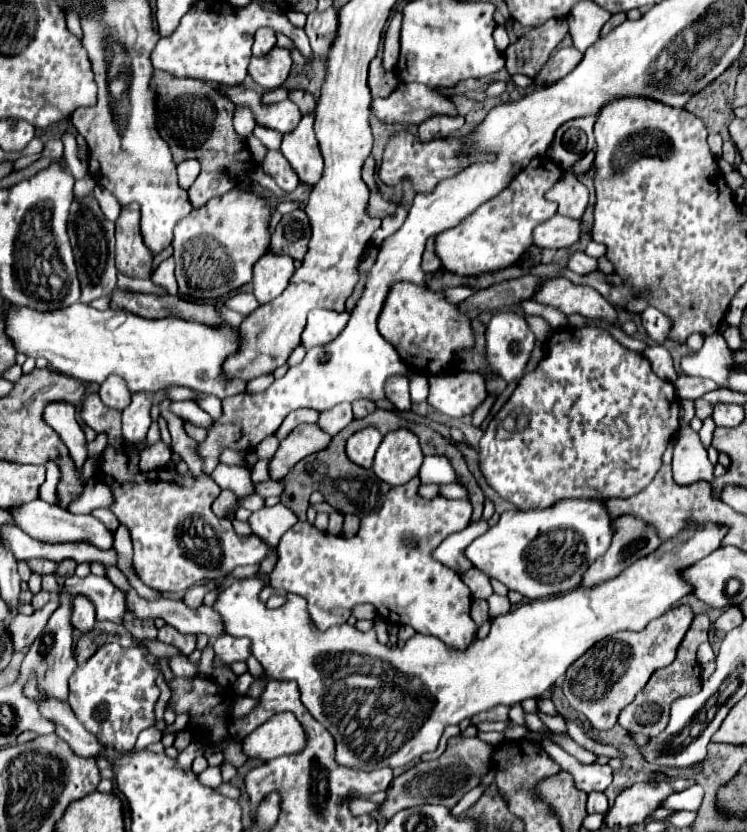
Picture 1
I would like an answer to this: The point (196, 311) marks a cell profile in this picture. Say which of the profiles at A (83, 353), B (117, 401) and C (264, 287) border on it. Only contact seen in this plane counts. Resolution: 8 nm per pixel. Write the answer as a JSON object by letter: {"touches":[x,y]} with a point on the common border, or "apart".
{"A":{"touches":[165,317]},"B":"apart","C":"apart"}

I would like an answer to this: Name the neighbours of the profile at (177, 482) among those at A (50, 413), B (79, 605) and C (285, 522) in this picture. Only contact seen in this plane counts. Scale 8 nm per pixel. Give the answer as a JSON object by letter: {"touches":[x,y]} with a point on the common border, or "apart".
{"A":{"touches":[77,417]},"B":"apart","C":{"touches":[263,542]}}

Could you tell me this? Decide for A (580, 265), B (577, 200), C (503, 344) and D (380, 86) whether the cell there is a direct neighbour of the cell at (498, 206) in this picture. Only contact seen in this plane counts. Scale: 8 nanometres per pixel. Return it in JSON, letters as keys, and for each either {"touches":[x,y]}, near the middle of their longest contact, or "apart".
{"A":"apart","B":{"touches":[551,188]},"C":"apart","D":"apart"}

